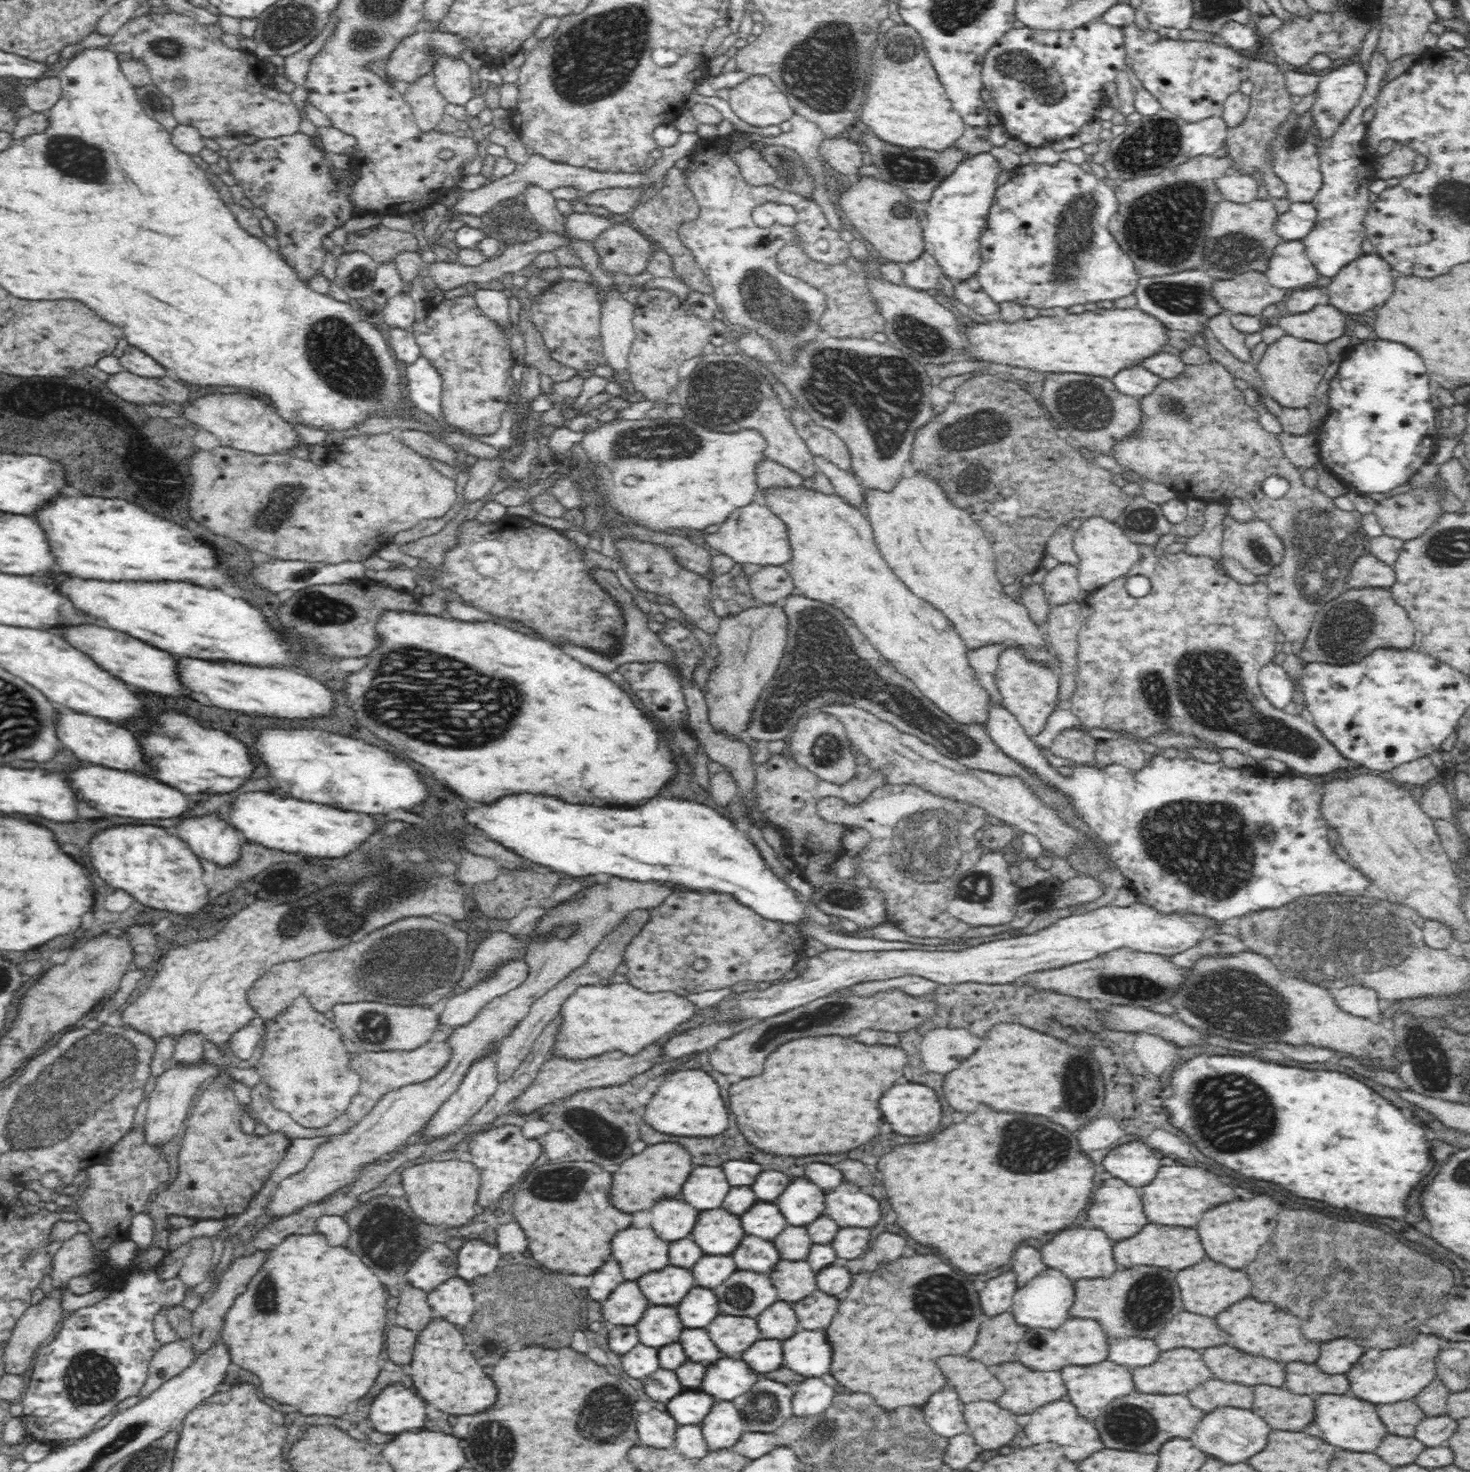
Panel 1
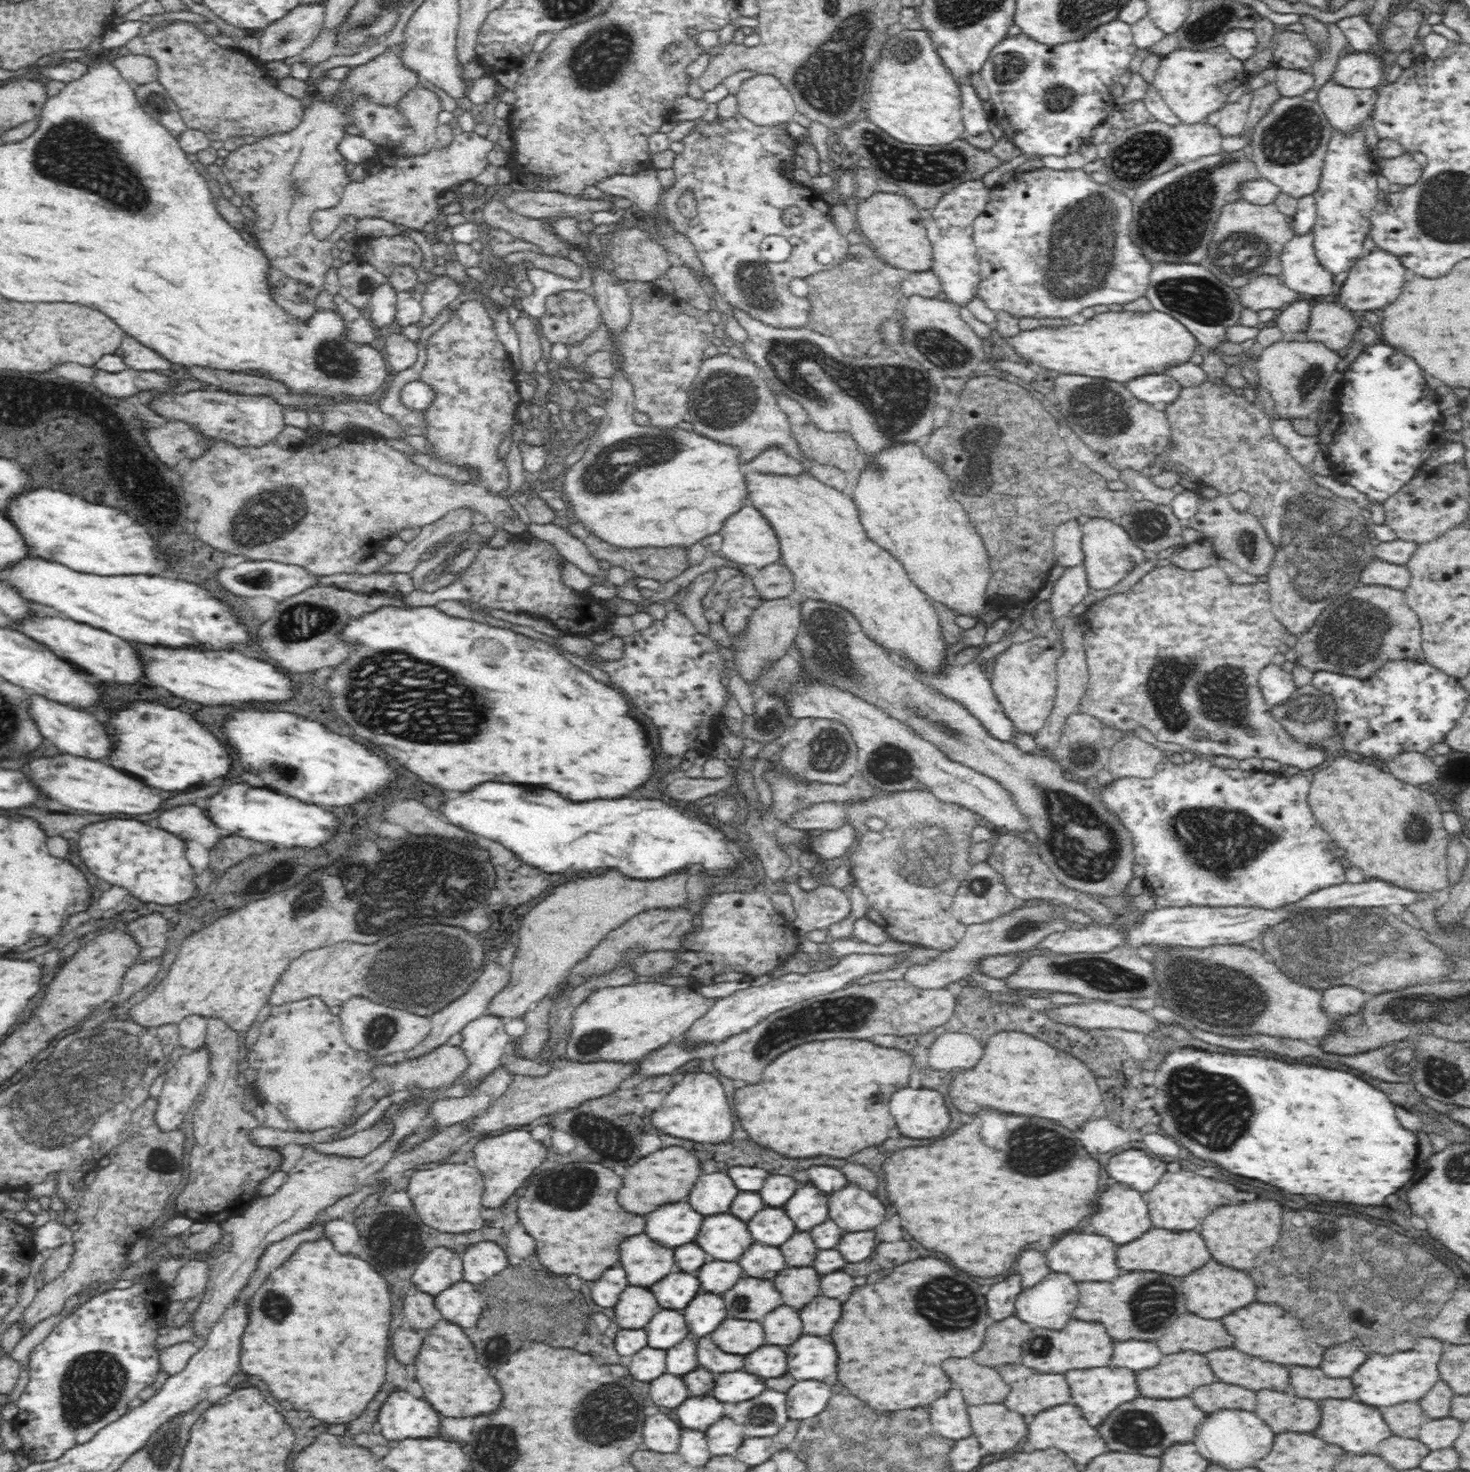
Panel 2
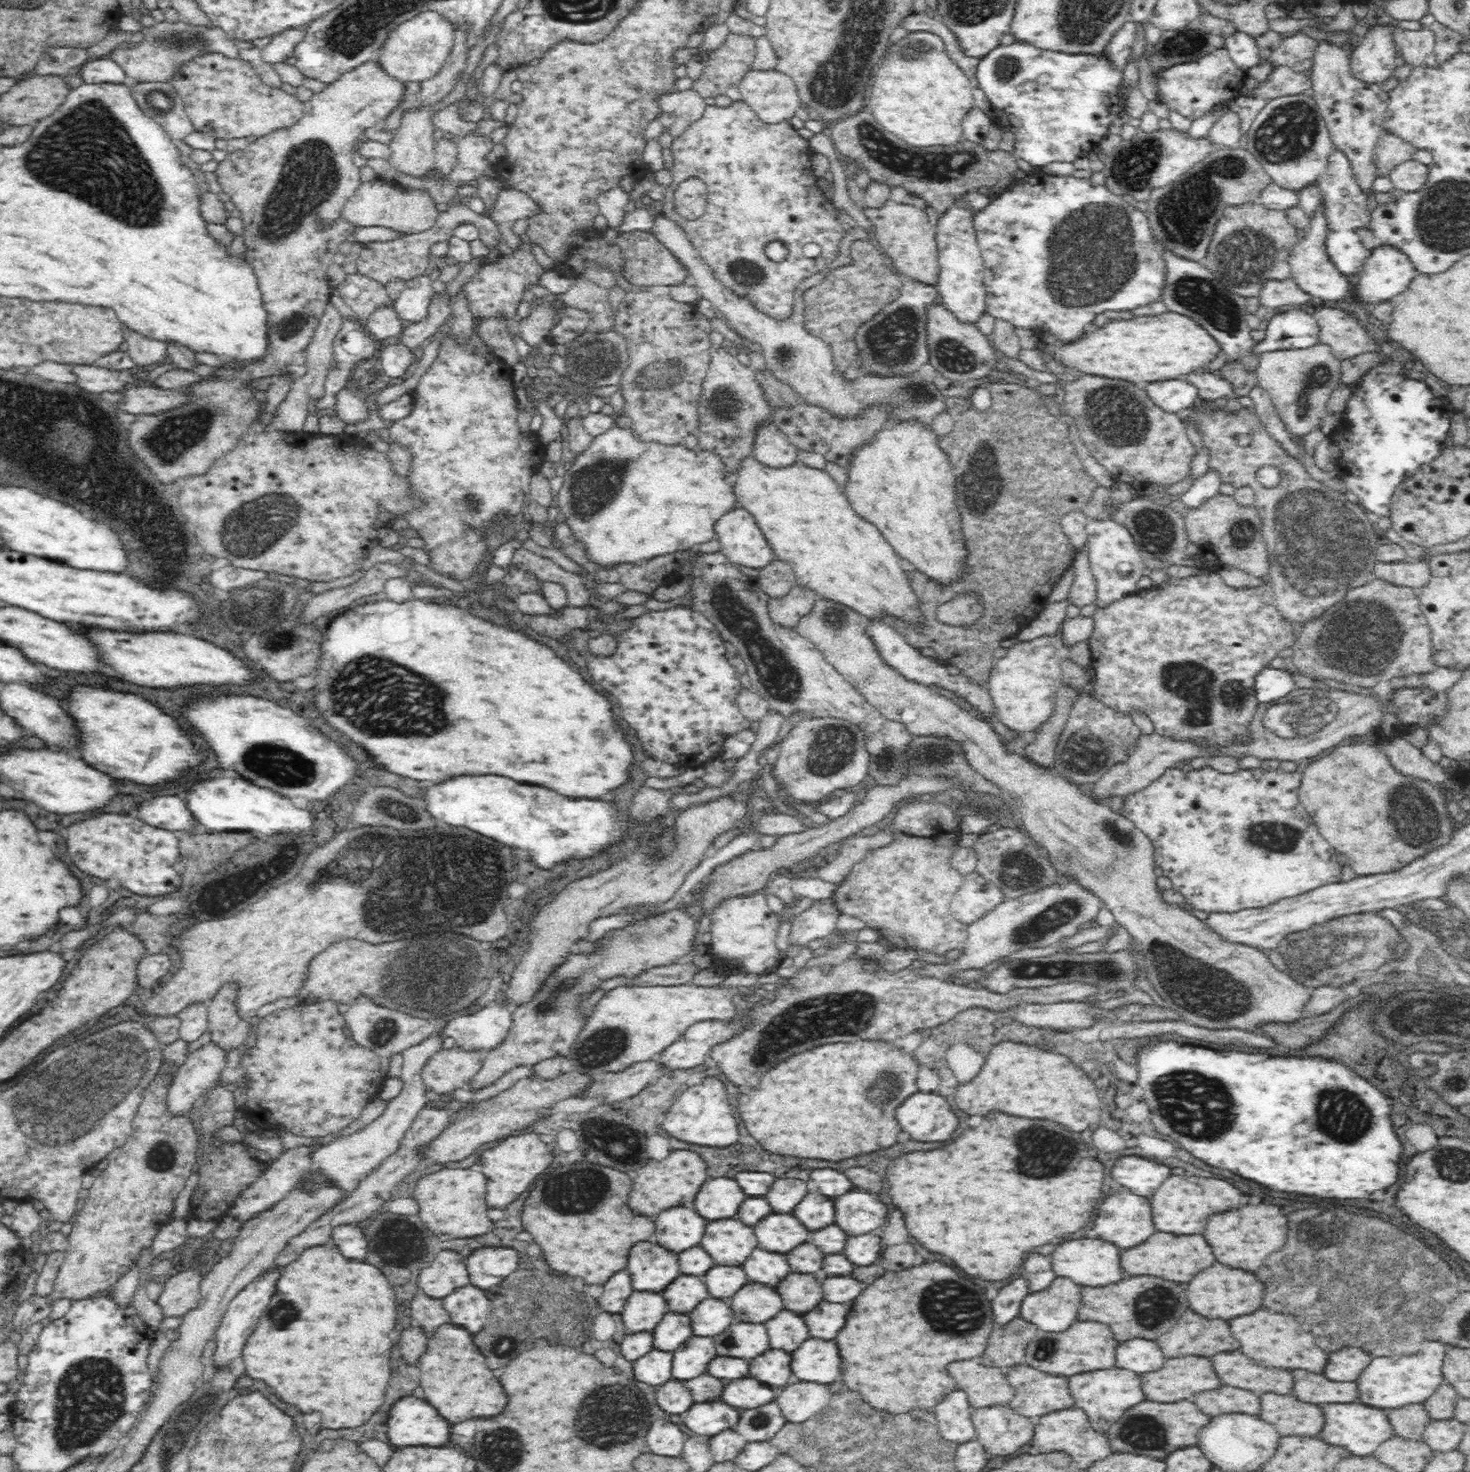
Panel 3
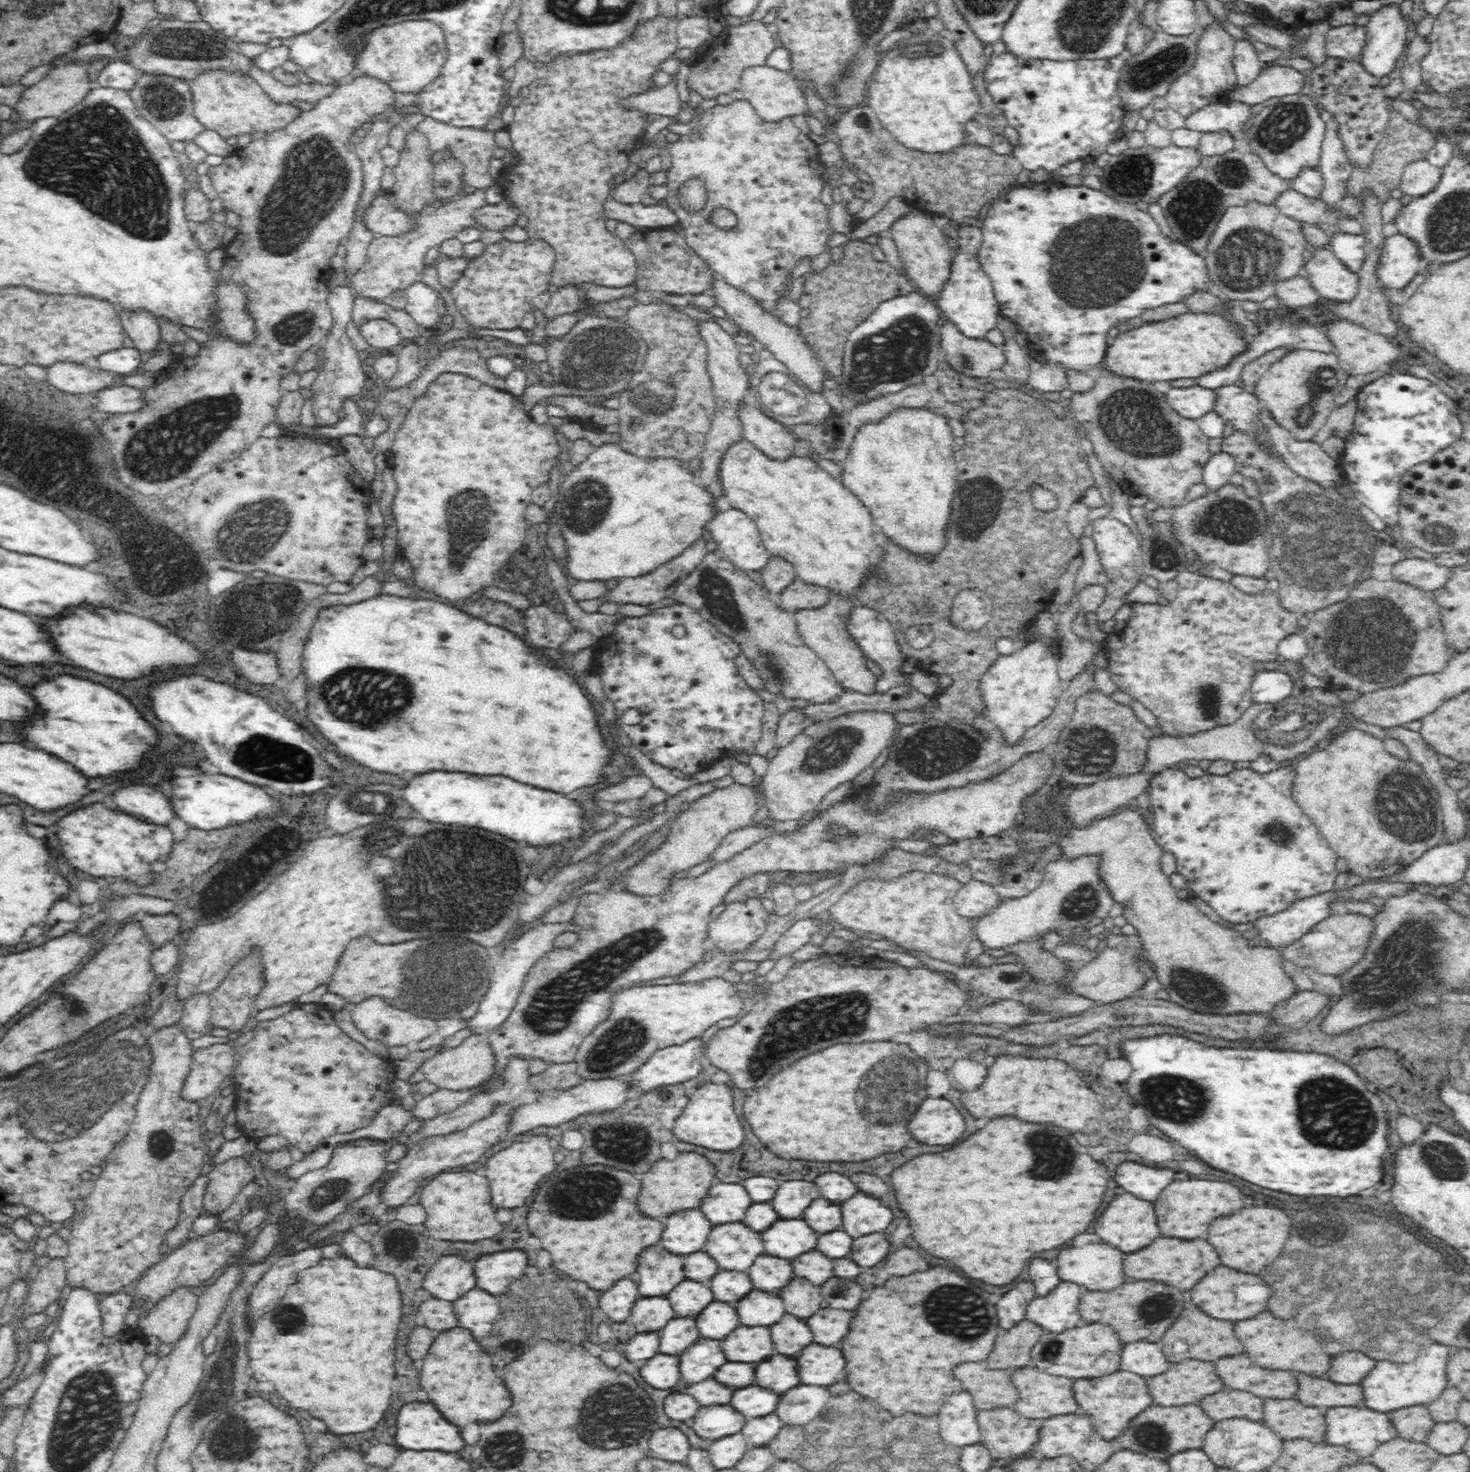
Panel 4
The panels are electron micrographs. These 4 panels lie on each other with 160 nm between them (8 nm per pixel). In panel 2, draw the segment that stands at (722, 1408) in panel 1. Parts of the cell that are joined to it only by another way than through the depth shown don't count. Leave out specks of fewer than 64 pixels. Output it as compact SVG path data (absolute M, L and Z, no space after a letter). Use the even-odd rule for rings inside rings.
M724 1416L705 1432L712 1456L734 1456L745 1436L738 1423Z

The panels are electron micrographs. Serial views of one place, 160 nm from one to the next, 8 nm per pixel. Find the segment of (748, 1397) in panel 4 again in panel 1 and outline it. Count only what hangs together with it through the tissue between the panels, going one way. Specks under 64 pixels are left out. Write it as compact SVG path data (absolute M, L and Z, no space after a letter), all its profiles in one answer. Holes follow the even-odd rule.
M724 1356L716 1364L707 1365L706 1376L700 1390L711 1394L716 1401L733 1402L735 1398L748 1394L756 1382L758 1382L758 1373L755 1373L744 1361Z

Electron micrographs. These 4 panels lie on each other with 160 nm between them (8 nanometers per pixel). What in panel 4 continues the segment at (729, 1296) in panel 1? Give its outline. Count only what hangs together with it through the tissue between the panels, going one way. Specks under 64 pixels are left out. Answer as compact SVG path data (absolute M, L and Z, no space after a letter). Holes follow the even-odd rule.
M754 1289L735 1304L740 1322L750 1327L770 1327L778 1324L785 1311L784 1301L776 1293Z

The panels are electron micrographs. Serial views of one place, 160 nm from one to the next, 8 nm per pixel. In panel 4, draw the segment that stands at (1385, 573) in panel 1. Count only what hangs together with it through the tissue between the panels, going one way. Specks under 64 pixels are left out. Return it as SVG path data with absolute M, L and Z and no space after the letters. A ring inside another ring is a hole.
M1406 555L1398 564L1391 567L1393 578L1408 585L1434 591L1450 580L1450 567L1440 566L1432 560Z

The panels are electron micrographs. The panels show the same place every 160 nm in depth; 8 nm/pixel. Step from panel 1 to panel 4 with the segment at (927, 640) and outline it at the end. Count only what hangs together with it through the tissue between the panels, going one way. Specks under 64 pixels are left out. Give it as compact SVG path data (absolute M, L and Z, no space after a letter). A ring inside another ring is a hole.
M746 438L738 439L729 444L729 447L722 453L722 460L719 463L718 469L719 484L723 490L723 496L729 503L729 506L745 512L755 523L762 537L763 545L767 548L771 555L778 555L788 560L794 565L797 577L810 584L816 584L821 587L828 587L832 592L839 594L839 596L852 596L853 590L861 585L861 580L866 576L871 576L875 573L873 566L881 559L883 550L879 548L878 542L874 539L874 532L877 530L871 522L870 513L862 504L862 501L854 496L841 482L839 478L834 478L824 468L820 467L817 462L814 462L812 456L804 458L804 456L790 456L786 460L773 460L762 452L762 449L756 448L750 440Z

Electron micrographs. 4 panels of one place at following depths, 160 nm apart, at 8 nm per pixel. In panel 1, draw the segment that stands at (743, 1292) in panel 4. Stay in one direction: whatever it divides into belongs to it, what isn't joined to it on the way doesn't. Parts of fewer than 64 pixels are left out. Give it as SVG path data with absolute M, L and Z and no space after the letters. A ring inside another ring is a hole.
M704 1254L691 1271L696 1286L714 1290L737 1271L737 1266L731 1256Z

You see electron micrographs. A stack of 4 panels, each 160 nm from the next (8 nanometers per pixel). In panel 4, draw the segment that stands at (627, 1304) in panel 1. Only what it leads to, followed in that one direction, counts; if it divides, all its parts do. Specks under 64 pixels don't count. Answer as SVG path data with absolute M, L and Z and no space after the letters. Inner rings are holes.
M641 1297L636 1300L628 1321L638 1333L658 1333L676 1314L668 1297Z

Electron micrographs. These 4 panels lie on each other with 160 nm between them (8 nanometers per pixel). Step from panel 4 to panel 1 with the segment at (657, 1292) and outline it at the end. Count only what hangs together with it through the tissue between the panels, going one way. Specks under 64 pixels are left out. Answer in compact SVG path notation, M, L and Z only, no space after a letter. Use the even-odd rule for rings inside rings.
M628 1228L626 1232L618 1232L612 1248L626 1281L636 1282L671 1265L668 1244L650 1228Z

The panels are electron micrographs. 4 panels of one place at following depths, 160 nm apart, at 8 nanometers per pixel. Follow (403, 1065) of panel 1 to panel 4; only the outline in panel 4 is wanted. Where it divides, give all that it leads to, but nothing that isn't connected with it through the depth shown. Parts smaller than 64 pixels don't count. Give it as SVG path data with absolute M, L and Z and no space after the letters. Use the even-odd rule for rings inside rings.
M472 1032L459 1046L440 1051L426 1060L421 1069L424 1071L425 1079L434 1083L439 1089L460 1092L489 1082L497 1063L496 1055L490 1045L489 1033Z

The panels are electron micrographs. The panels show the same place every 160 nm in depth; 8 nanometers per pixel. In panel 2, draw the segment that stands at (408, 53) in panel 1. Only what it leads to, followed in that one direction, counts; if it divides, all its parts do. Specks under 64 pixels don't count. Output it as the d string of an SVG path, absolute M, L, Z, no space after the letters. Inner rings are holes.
M399 45L392 46L366 64L352 67L342 80L337 95L322 97L316 94L310 106L304 110L303 120L296 128L288 132L274 133L252 144L240 146L225 158L221 168L228 179L228 184L232 186L235 195L242 198L243 205L252 208L254 212L254 226L251 227L251 234L255 238L254 245L263 252L269 264L266 278L271 299L278 307L283 308L285 314L293 316L295 320L308 322L316 315L316 298L324 290L324 274L331 267L332 256L328 250L324 250L328 246L324 242L318 242L311 232L311 215L314 211L336 206L342 199L347 186L353 184L350 181L350 164L338 146L346 136L350 136L350 132L354 132L354 128L358 128L356 117L354 117L356 106L362 100L369 100L379 106L395 108L400 100L414 89L419 79L415 72L403 67L399 57Z

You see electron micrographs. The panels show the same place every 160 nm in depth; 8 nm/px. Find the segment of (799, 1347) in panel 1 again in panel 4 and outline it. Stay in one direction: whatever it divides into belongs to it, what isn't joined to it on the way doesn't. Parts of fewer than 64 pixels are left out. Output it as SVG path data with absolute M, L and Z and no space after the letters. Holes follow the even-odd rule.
M812 1344L800 1352L796 1358L798 1374L801 1384L818 1386L832 1386L842 1380L846 1374L846 1360L842 1358L842 1352L836 1348L824 1348L818 1344Z

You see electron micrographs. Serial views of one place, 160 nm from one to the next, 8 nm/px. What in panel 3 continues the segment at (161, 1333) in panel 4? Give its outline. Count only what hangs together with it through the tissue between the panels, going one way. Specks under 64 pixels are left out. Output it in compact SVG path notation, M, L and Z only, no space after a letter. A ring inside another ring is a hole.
M190 1269L186 1273L170 1274L164 1279L164 1288L156 1304L166 1318L182 1318L196 1308L199 1300L199 1284L202 1275Z

